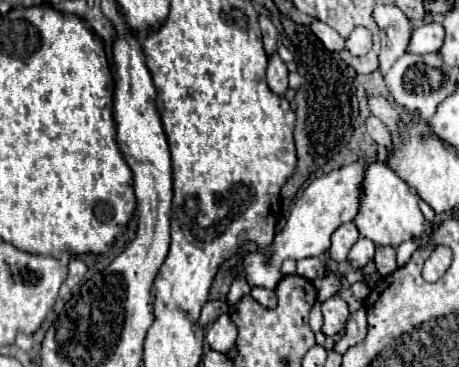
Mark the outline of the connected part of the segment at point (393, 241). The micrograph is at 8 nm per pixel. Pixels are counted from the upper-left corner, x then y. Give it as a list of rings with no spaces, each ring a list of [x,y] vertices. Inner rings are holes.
[[[374,162],[366,170],[366,180],[362,186],[362,206],[358,216],[354,218],[354,224],[358,226],[358,232],[372,240],[376,246],[400,246],[406,240],[424,240],[424,236],[430,230],[430,224],[426,222],[420,206],[420,198],[414,190],[408,188],[408,184],[398,178],[386,164]]]

